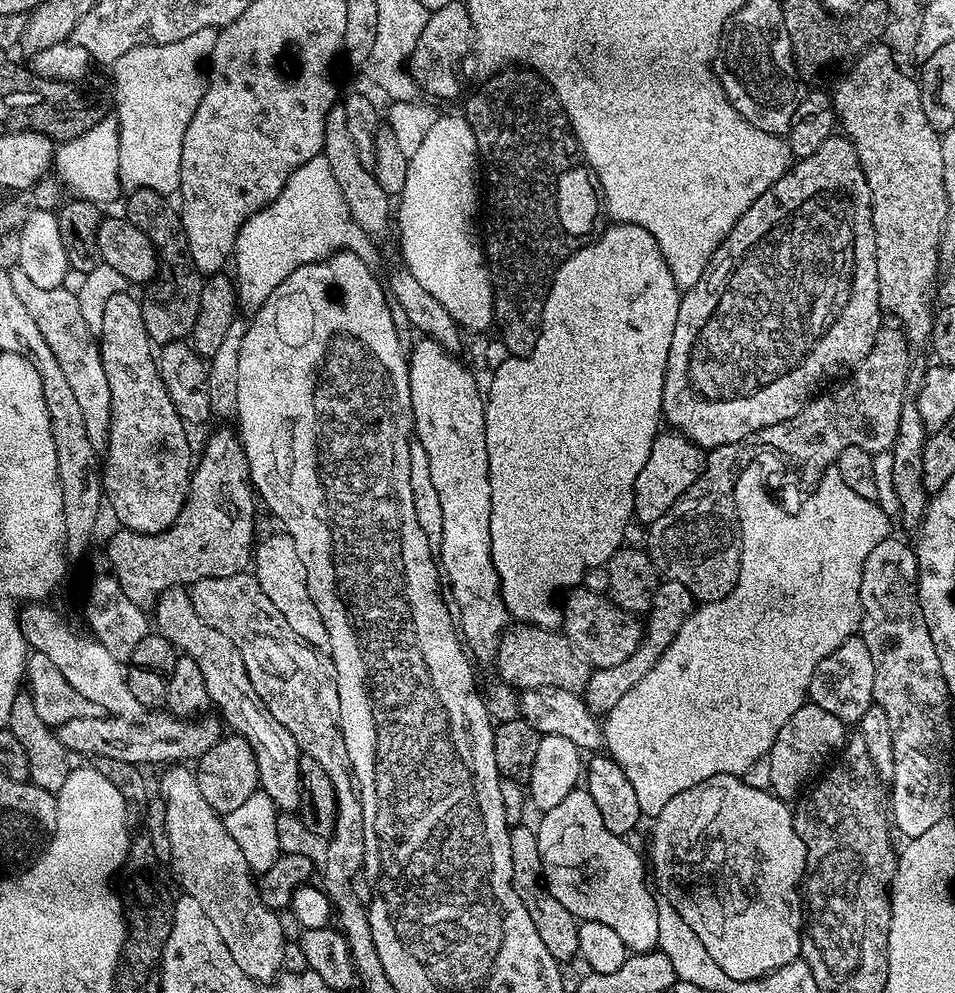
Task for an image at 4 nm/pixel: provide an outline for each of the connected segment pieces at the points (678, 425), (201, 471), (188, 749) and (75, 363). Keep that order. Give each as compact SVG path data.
M834 134L829 140L822 142L822 146L814 150L814 154L797 159L785 176L778 178L778 182L774 182L774 186L770 186L766 194L762 194L753 202L750 210L746 210L746 214L738 218L734 230L730 230L727 238L720 243L702 278L698 278L698 282L694 282L694 286L681 295L678 322L674 322L674 338L670 342L670 354L664 375L663 419L669 429L679 432L687 440L694 441L701 450L747 441L764 427L794 417L804 409L814 394L821 391L824 385L820 384L826 383L827 380L835 381L857 364L861 364L866 354L870 354L876 341L877 331L881 327L880 316L882 317L882 309L878 290L878 262L872 225L870 186L866 182L866 174L858 162L858 154L852 143L843 135Z
M220 428L205 442L204 457L195 461L192 479L188 481L188 497L176 521L158 534L116 530L108 540L106 559L130 602L139 608L151 609L157 596L166 590L191 586L202 578L230 578L245 571L254 556L252 535L256 532L256 504L258 508L258 497L248 479L248 463L237 433L233 429L231 432L228 428Z
M152 710L139 724L135 724L117 716L97 714L94 717L73 718L70 722L57 727L55 733L58 742L68 749L69 753L79 754L85 758L105 756L137 766L168 766L173 762L199 760L202 754L206 754L206 750L210 750L210 746L219 742L222 735L222 720L216 714L204 714L199 718L181 718L167 710Z
M18 266L8 268L10 283L14 286L14 294L26 306L30 318L38 325L42 338L46 338L46 346L50 346L50 354L58 361L62 374L78 401L78 410L82 410L82 423L86 426L86 435L90 438L90 446L100 454L108 447L110 430L110 382L106 382L106 370L102 370L100 345L97 337L86 326L86 318L82 318L82 306L79 295L68 286L46 290L42 286L34 286L30 278Z

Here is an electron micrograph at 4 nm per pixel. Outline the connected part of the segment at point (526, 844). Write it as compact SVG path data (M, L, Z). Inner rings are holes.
M520 824L517 828L515 825L511 829L510 862L512 863L514 894L518 894L518 898L522 898L522 906L530 910L530 918L534 921L534 927L538 930L546 950L550 950L550 954L558 962L576 960L579 950L579 923L576 917L570 914L570 910L566 910L566 906L562 906L562 902L558 902L558 898L554 898L554 894L548 892L542 879L544 867L542 854L538 850L538 838L531 827L528 829L526 825Z

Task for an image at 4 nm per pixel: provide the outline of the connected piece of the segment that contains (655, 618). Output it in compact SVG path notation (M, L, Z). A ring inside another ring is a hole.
M667 578L661 579L658 590L654 590L654 602L646 613L644 636L638 642L638 650L634 650L634 654L630 654L626 662L618 662L618 666L598 668L593 671L582 693L585 702L588 703L588 709L597 714L606 714L614 710L614 706L618 706L618 701L638 682L642 682L642 678L646 678L650 670L654 670L658 658L666 654L670 642L674 642L674 634L678 634L682 622L691 614L693 607L694 601L690 590L686 590L682 582Z

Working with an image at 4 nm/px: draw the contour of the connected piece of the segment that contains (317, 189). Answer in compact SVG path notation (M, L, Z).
M322 154L310 158L310 162L302 162L302 166L290 174L286 186L282 186L282 194L240 227L234 249L234 283L239 311L255 314L298 266L317 264L341 250L359 249L360 240L362 233L352 221L342 186L334 182L330 162L326 162Z

